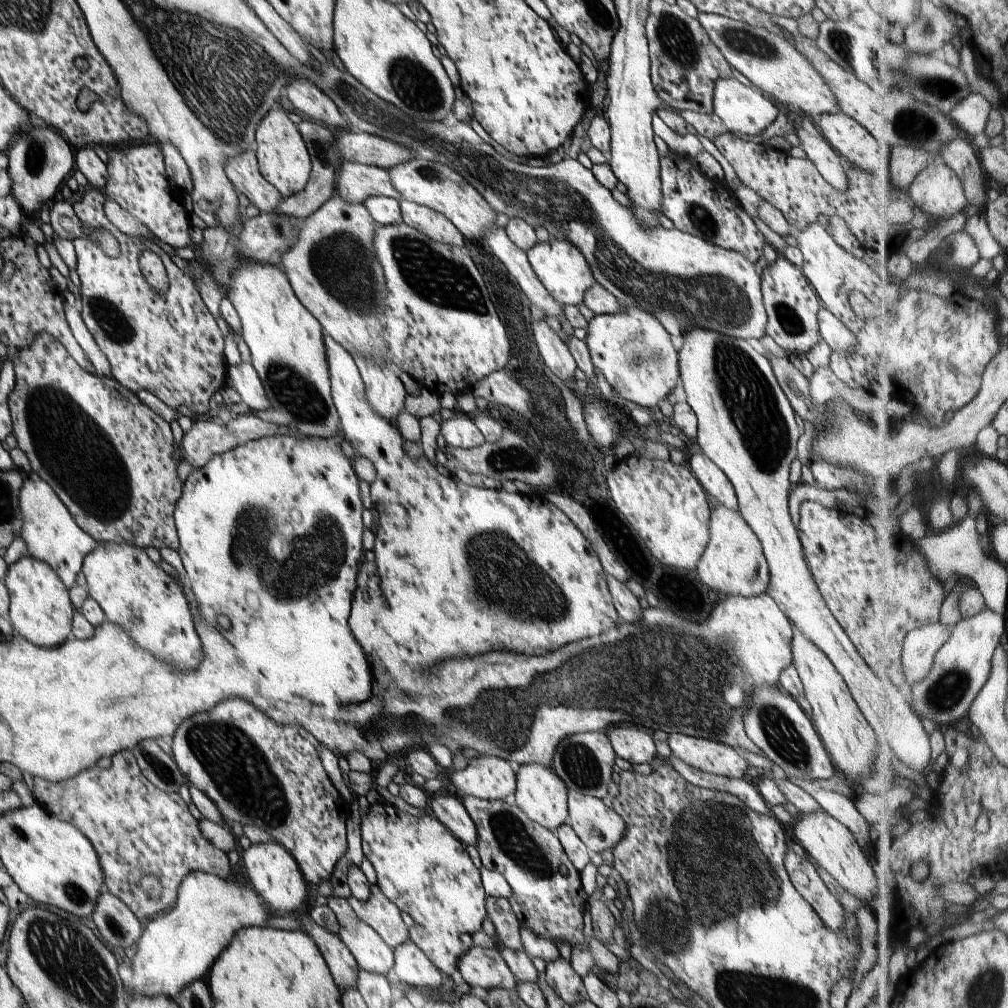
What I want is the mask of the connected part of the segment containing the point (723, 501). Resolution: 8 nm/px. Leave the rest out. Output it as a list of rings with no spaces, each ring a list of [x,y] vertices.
[[[696,452],[691,458],[688,456],[686,464],[692,466],[694,476],[708,496],[712,496],[714,500],[718,500],[721,505],[727,506],[730,510],[739,508],[733,484],[726,473],[710,460],[710,457],[702,452]]]

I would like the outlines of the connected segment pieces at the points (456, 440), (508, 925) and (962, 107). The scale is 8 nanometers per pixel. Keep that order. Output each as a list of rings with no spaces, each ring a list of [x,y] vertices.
[[[456,412],[456,415],[442,422],[441,434],[448,446],[473,449],[486,442],[485,436],[474,424],[472,416]]]
[[[486,897],[486,912],[495,926],[495,934],[502,946],[520,950],[523,949],[521,941],[521,925],[513,913],[510,902],[504,897]]]
[[[972,93],[960,102],[950,116],[964,130],[965,134],[975,136],[986,132],[990,124],[990,116],[994,112],[992,108],[994,106],[986,96]]]

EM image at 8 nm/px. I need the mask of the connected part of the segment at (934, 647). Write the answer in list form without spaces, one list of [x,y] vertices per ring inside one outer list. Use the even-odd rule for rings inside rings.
[[[942,622],[911,632],[904,653],[909,676],[906,690],[911,690],[914,684],[924,680],[934,670],[938,653],[952,640],[955,628]]]

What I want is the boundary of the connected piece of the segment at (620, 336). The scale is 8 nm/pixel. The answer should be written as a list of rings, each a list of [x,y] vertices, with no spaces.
[[[624,305],[623,311],[614,314],[597,314],[588,321],[587,337],[584,339],[589,348],[593,365],[601,370],[614,394],[624,398],[624,402],[636,402],[647,409],[660,406],[660,400],[667,398],[675,388],[679,373],[679,353],[674,349],[670,333],[662,323],[640,306]]]

